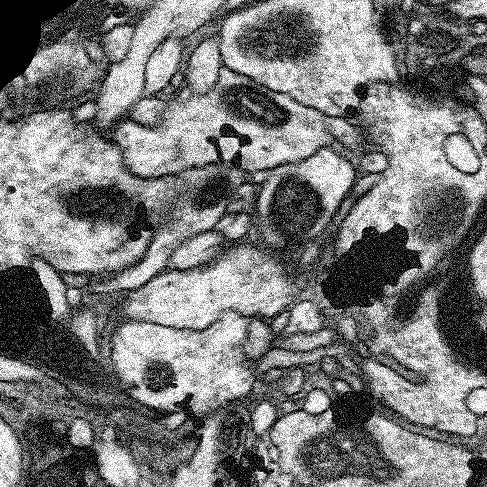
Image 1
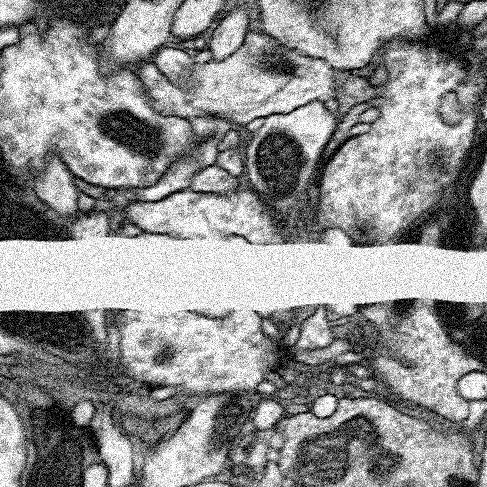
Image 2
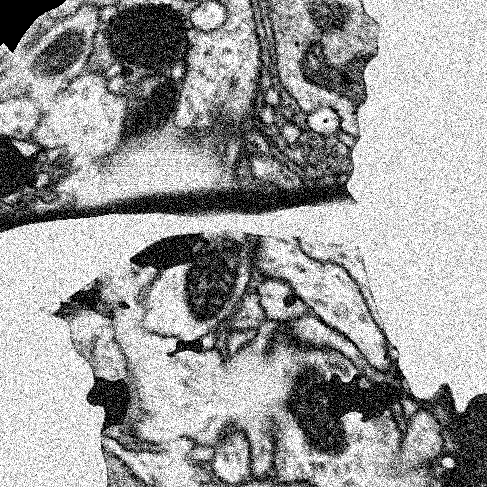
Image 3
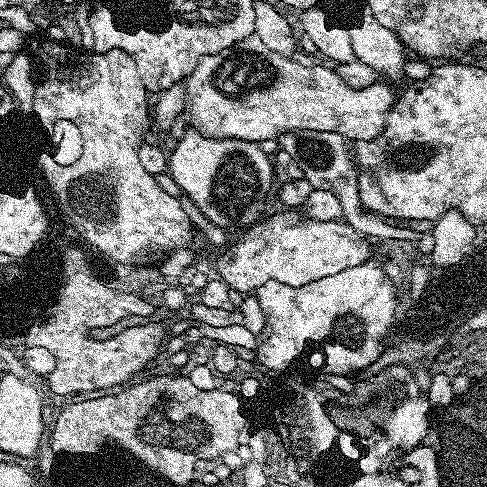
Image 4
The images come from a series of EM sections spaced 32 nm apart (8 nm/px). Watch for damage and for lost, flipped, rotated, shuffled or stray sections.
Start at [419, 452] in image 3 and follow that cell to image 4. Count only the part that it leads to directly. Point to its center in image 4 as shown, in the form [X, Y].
[452, 233]

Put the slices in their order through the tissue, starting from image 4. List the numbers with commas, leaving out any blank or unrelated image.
4, 1, 2, 3

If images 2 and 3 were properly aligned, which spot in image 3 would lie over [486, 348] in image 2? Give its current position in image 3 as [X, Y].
[169, 42]

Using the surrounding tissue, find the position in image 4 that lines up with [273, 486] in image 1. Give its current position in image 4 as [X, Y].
[247, 467]

